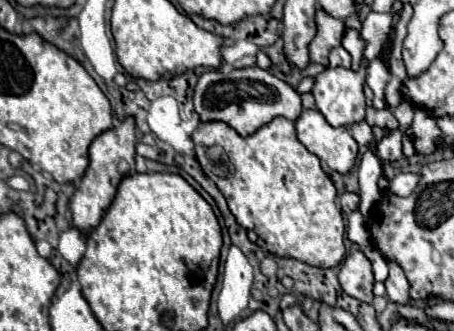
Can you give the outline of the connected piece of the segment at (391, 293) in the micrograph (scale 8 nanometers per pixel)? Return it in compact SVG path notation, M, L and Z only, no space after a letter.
M388 260L388 268L390 268L390 272L388 272L388 278L384 282L388 298L396 304L408 304L410 302L410 298L408 298L408 280L404 276L404 270L396 262L390 262L390 260Z

